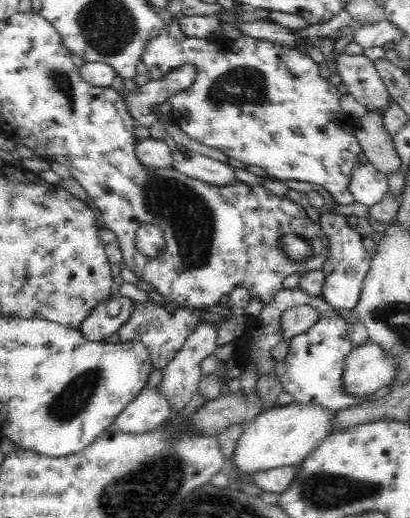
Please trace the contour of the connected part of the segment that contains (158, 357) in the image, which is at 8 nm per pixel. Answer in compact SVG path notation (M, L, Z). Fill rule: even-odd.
M153 302L151 305L135 304L135 312L131 320L127 320L118 333L121 342L141 341L149 347L151 353L151 363L153 368L163 370L170 360L176 355L181 348L185 339L193 332L195 325L203 319L199 319L199 310L186 309L183 306L171 308Z

